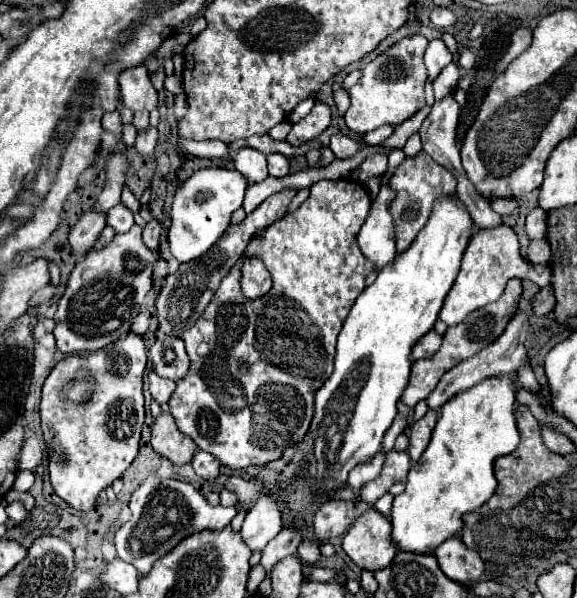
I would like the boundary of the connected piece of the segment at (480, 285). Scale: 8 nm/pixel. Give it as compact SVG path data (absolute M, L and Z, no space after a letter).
M498 225L498 227L490 227L490 229L478 229L472 235L470 245L466 247L466 253L462 257L460 275L458 275L456 283L452 285L452 289L444 301L444 307L440 311L440 319L446 325L460 323L474 309L496 301L502 295L506 283L514 277L521 280L529 279L540 288L544 288L550 285L551 276L550 267L532 264L530 261L522 259L520 251L518 251L518 239L516 239L516 233L512 231L512 227Z

